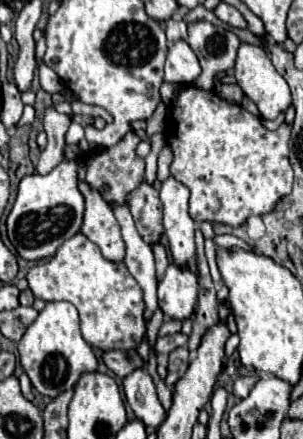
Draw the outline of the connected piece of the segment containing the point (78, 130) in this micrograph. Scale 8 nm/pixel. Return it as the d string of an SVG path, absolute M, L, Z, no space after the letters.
M72 122L66 132L66 144L80 144L84 140L84 128L78 122Z

